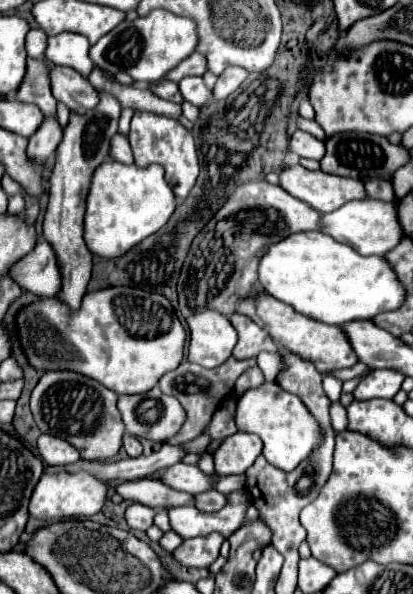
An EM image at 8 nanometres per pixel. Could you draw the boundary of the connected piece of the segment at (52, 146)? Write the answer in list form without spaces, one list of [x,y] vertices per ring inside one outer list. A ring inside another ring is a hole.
[[[44,119],[44,125],[28,141],[28,159],[34,163],[44,163],[52,153],[56,153],[62,141],[62,127],[58,121]]]

